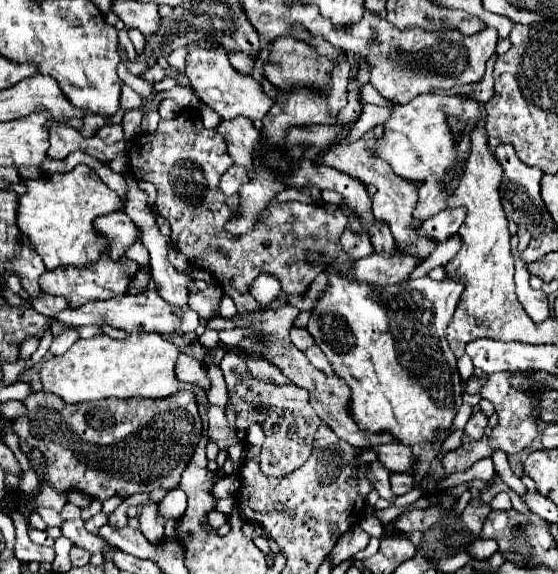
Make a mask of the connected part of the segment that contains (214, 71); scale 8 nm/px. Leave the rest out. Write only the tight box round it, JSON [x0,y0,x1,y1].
[184,44,274,120]

